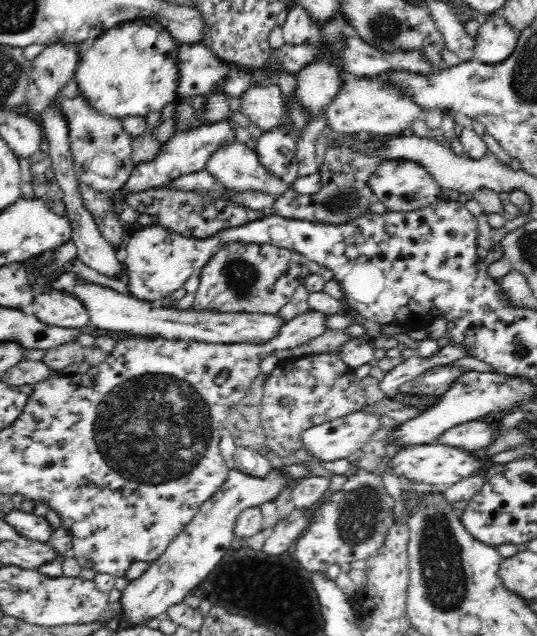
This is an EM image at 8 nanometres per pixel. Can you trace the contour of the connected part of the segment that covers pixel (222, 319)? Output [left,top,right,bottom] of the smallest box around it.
[49,272,285,344]

